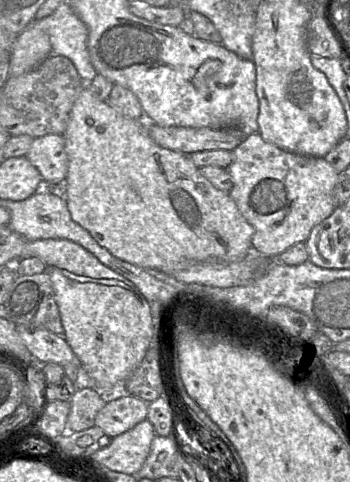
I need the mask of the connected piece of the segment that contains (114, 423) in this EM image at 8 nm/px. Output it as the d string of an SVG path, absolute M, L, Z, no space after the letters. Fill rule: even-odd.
M124 396L105 403L95 418L95 426L114 438L147 419L149 403L135 396Z

